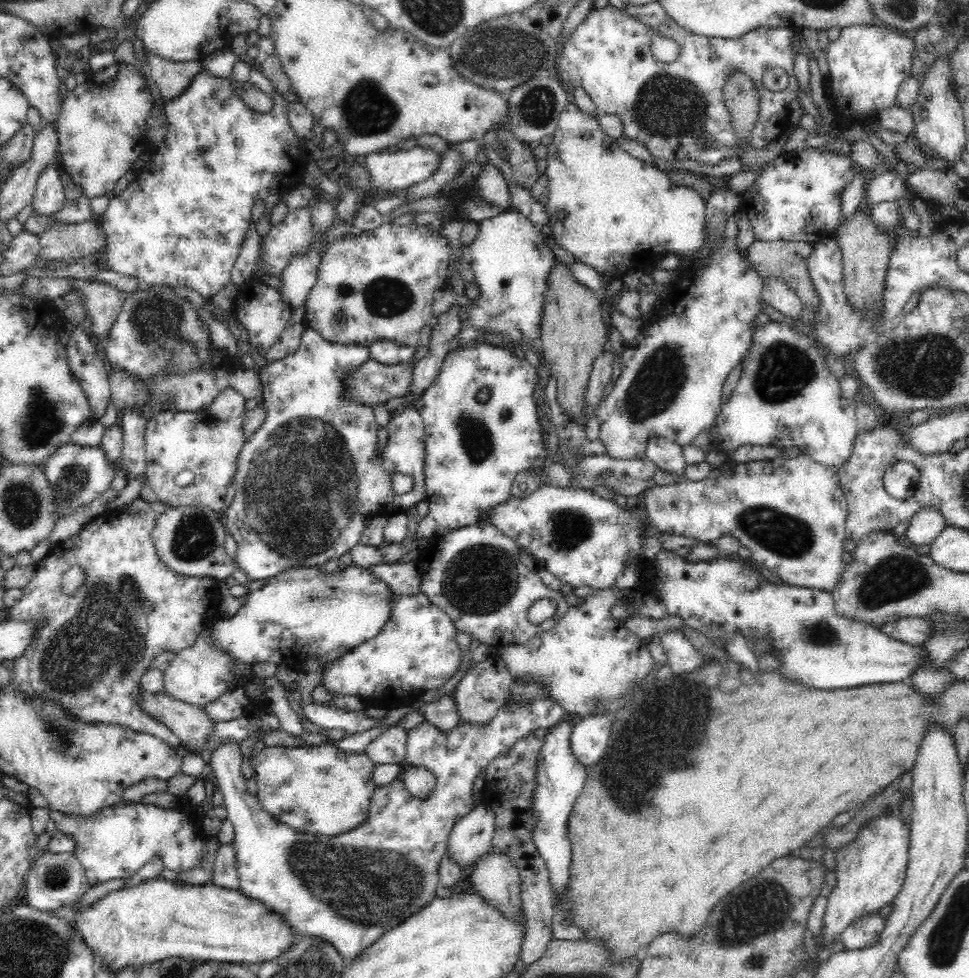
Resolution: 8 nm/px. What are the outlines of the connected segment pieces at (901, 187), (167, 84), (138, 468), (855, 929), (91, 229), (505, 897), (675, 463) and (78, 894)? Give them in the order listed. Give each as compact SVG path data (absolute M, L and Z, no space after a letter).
M886 171L886 174L876 175L868 181L865 187L865 198L861 206L869 215L872 214L874 206L886 202L900 202L909 199L910 193L905 185L905 180L894 171Z
M145 45L143 60L150 66L148 75L156 82L166 101L183 91L194 74L203 72L199 61L171 61L148 51Z
M124 413L119 416L120 427L123 436L122 468L130 476L143 473L147 467L145 456L145 430L147 428L146 418L140 413Z
M872 913L849 926L847 932L841 934L844 950L860 950L878 942L880 932L884 931L886 920L879 913Z
M92 221L54 227L39 236L42 248L39 256L46 261L64 260L75 263L80 257L101 251L106 238L99 224Z
M491 849L483 856L479 861L476 861L475 867L471 874L471 889L478 892L482 900L486 901L486 904L494 909L498 909L498 913L502 917L512 921L513 924L519 924L523 926L523 934L528 932L528 925L526 925L526 919L523 918L523 908L521 907L521 878L518 874L518 869L514 867L512 859L508 855L502 855L502 853L494 853L494 849Z
M650 436L646 440L645 458L656 464L657 468L673 472L676 476L684 474L684 457L682 448L663 436Z
M42 852L32 863L25 880L23 902L41 911L53 911L66 906L78 906L88 889L85 868L74 853Z

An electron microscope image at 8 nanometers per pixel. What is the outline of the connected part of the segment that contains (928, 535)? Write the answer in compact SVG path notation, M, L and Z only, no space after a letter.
M932 504L916 510L908 522L905 535L913 548L923 544L930 546L946 527L943 514Z

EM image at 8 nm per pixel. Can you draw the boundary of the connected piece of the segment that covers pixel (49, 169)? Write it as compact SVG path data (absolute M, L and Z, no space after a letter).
M54 163L48 164L41 170L32 202L34 216L51 217L65 206L67 201L59 171Z

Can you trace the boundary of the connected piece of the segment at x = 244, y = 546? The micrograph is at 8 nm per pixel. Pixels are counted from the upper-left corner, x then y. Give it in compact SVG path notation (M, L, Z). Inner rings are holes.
M305 329L301 336L301 344L294 353L288 356L271 361L265 368L258 368L259 377L263 389L261 390L262 405L265 407L265 419L256 432L245 442L242 452L237 461L237 471L234 476L236 484L236 493L233 501L223 514L223 523L225 530L236 541L237 550L235 558L235 566L244 571L248 580L266 580L276 576L282 570L292 568L292 566L321 566L330 558L339 558L342 554L346 554L353 546L358 544L362 535L362 526L366 526L364 518L366 516L392 516L402 512L400 506L415 506L420 500L425 500L425 478L422 472L423 462L425 460L425 426L420 414L416 409L408 409L405 414L394 414L390 420L390 428L387 429L388 441L384 450L384 460L377 460L376 434L378 434L378 425L376 425L375 414L372 407L368 405L358 405L352 403L350 399L342 397L340 392L344 385L340 383L340 378L346 370L352 370L360 364L364 364L369 358L368 347L362 345L339 345L336 343L325 341L320 334L312 329ZM393 474L407 474L413 478L413 487L411 491L404 495L396 495L392 491L392 483L390 478Z

